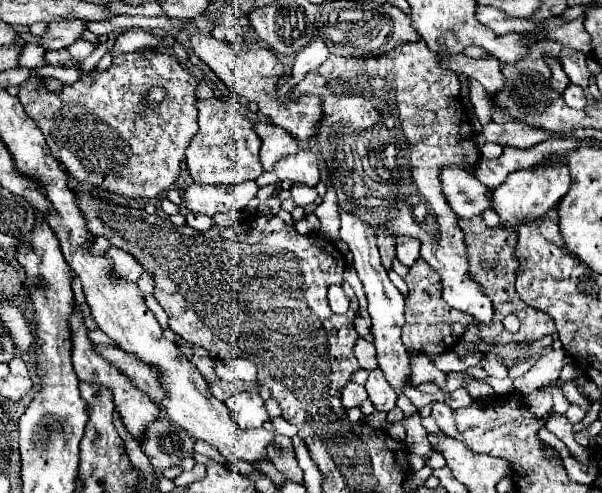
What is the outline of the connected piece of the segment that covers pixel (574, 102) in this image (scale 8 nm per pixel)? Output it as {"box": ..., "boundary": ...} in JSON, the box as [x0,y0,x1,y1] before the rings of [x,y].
{"box":[564,84,586,110],"boundary":[[[570,84],[570,86],[564,90],[564,100],[566,100],[566,104],[568,104],[568,106],[578,108],[578,110],[582,110],[582,108],[586,106],[584,90],[582,90],[580,86],[574,86],[574,84]]]}

